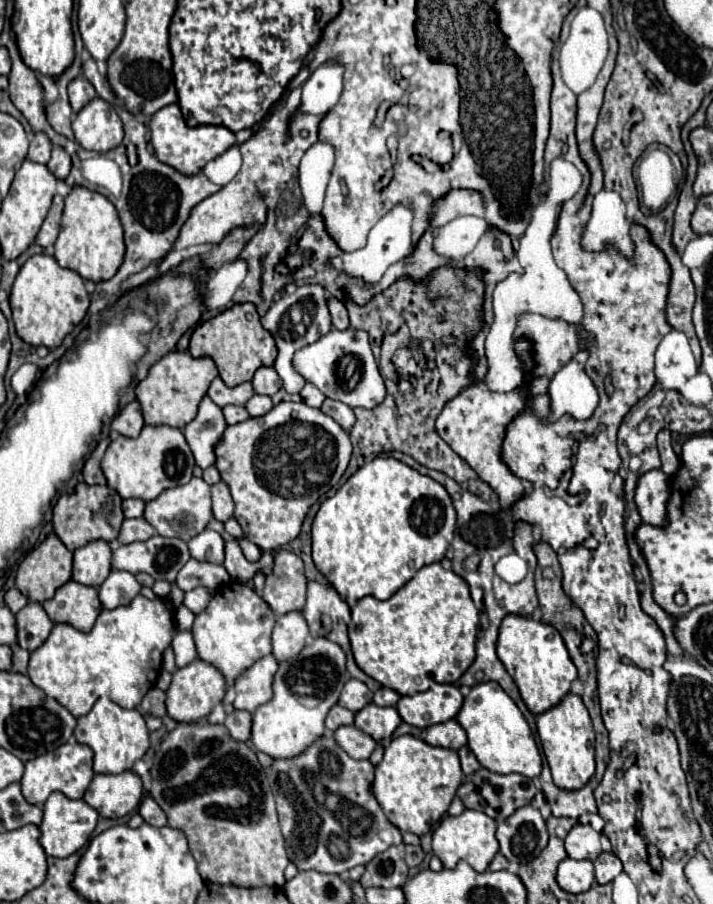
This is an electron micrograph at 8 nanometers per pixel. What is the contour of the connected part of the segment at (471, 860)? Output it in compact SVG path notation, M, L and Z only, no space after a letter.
M465 809L457 817L443 817L439 827L433 831L433 853L441 859L441 863L447 869L457 867L461 859L465 859L477 873L483 873L489 869L491 859L499 853L499 841L495 839L495 827L497 823L485 815L483 811Z

